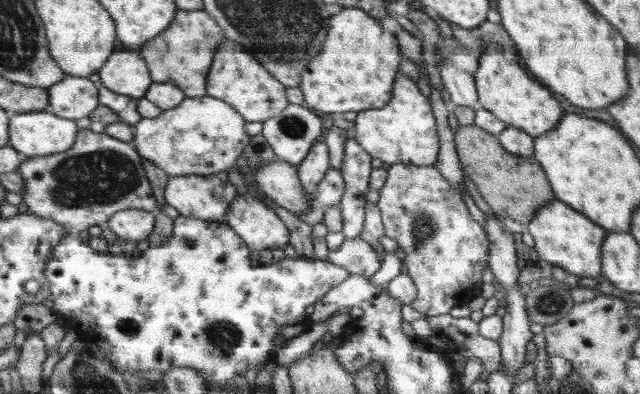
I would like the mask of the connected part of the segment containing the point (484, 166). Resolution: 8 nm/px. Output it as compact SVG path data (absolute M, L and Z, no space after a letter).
M473 123L459 125L454 132L454 141L463 173L476 185L484 208L496 217L511 217L528 225L542 205L553 201L555 196L549 178L534 157L510 153L501 144L499 137Z

